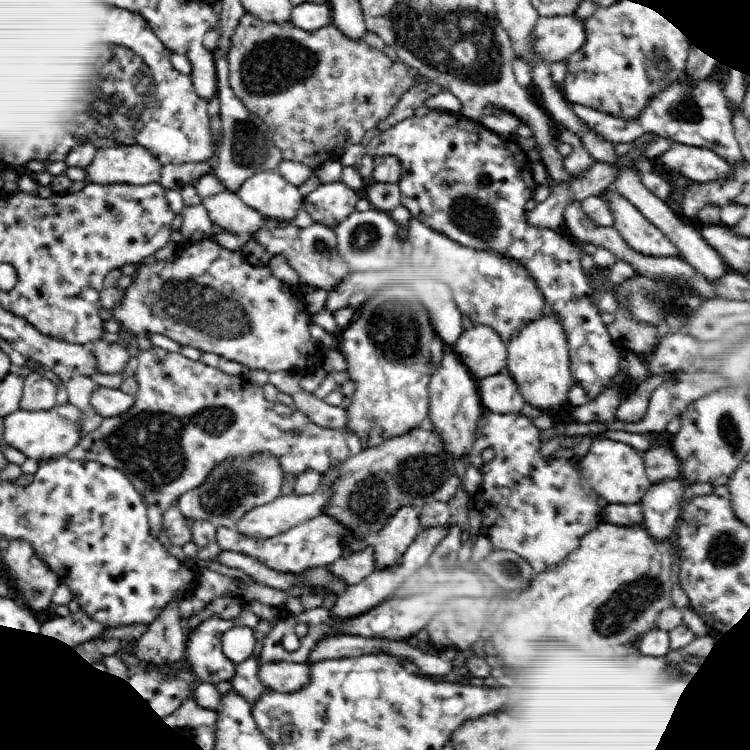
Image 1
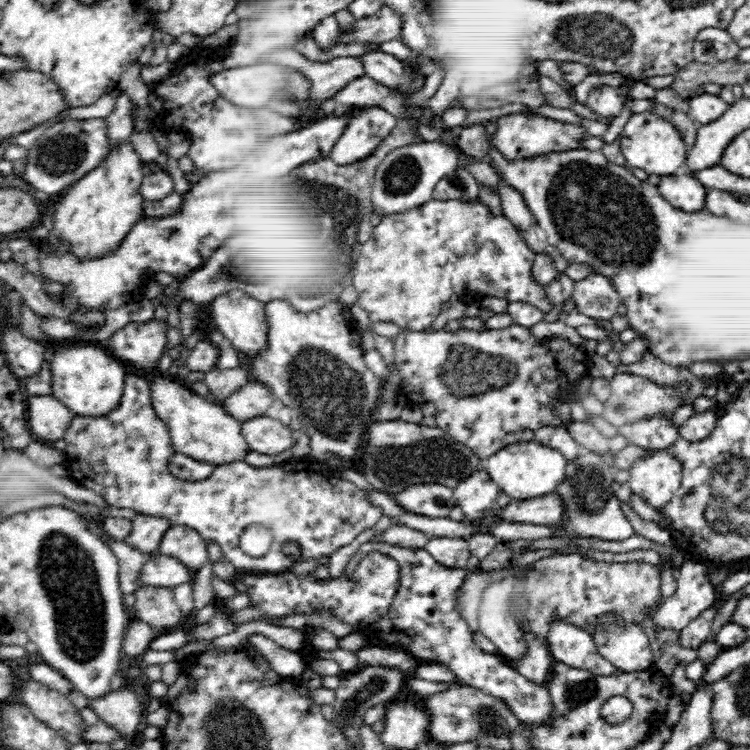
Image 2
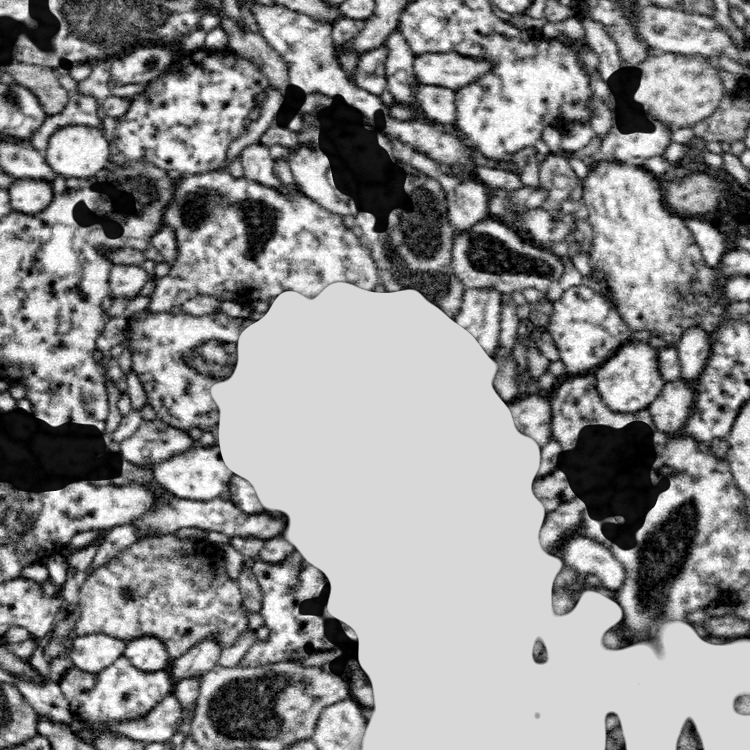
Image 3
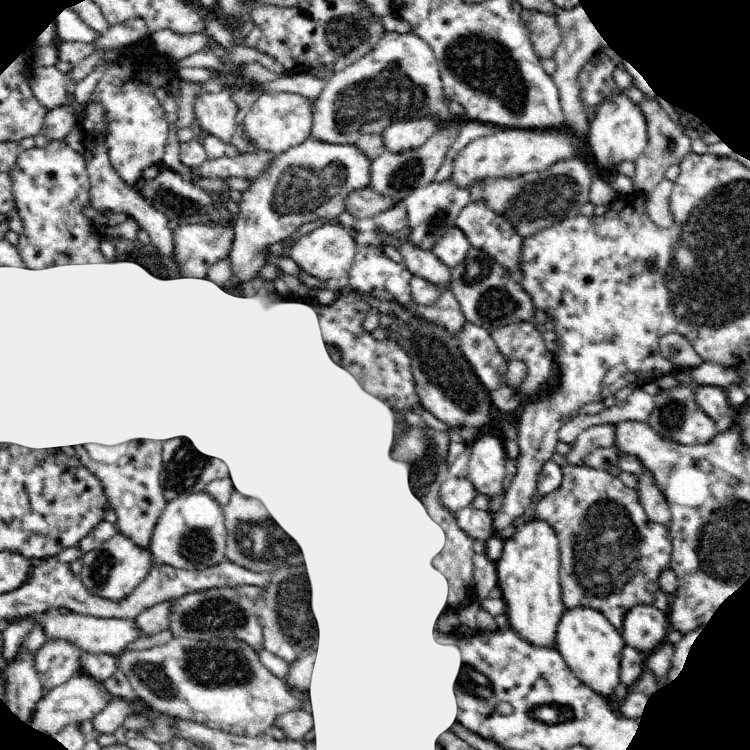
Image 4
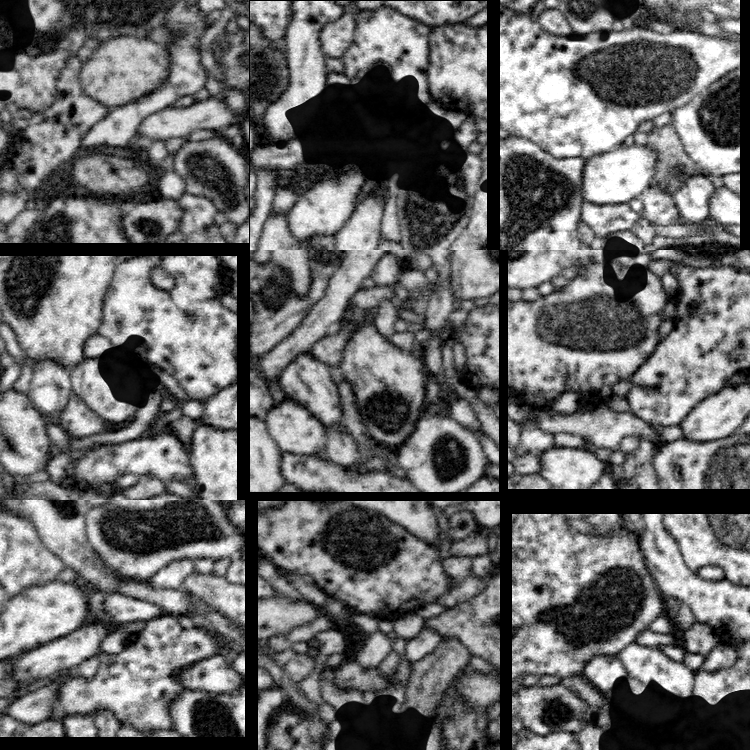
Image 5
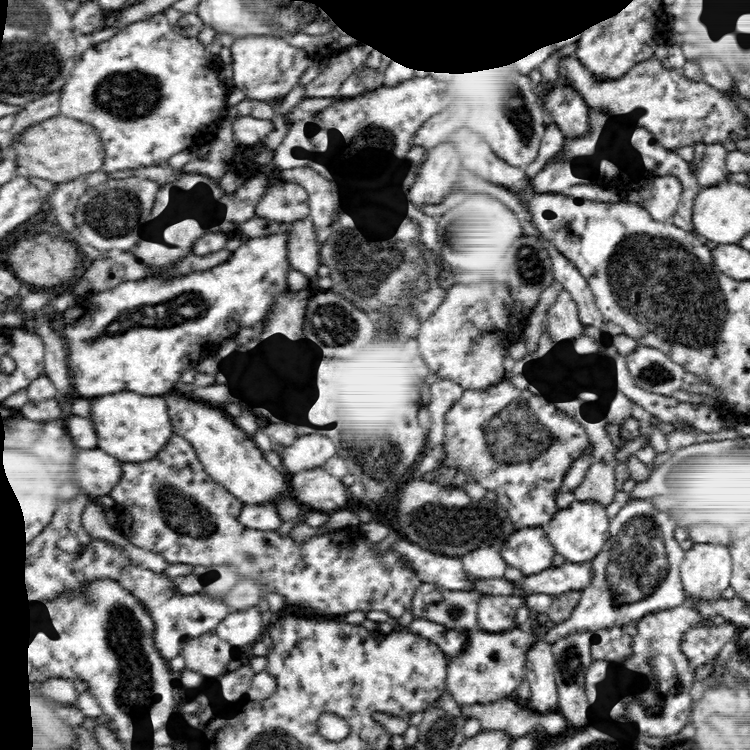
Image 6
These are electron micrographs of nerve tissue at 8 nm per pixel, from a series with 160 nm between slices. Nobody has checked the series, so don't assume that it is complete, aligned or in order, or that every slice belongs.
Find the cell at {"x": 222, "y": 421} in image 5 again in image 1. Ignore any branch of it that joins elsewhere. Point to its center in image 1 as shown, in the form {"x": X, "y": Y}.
{"x": 500, "y": 393}

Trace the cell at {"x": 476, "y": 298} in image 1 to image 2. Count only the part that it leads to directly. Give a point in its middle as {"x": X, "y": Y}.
{"x": 124, "y": 457}

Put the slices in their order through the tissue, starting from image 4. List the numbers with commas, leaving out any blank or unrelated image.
4, 6, 2, 3, 1, 5

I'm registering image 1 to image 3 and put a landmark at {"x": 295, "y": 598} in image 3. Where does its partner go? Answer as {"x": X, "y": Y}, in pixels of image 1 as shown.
{"x": 419, "y": 143}

